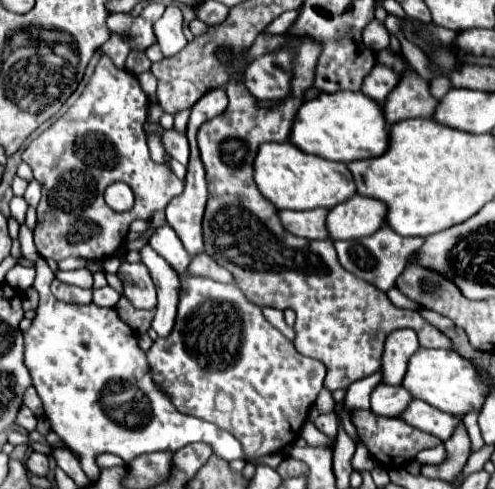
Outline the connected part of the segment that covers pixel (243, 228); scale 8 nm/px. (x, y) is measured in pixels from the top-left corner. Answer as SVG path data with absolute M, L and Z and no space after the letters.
M309 37L297 39L297 43L299 43L299 53L295 57L295 77L293 77L293 91L289 99L285 99L281 105L273 109L261 109L257 107L257 99L251 97L251 93L247 93L247 87L243 85L243 81L231 81L231 85L227 85L227 97L229 97L227 111L219 115L219 119L215 117L199 129L197 141L199 141L201 161L207 169L207 181L209 181L209 203L207 203L205 219L203 219L203 237L205 237L205 253L213 257L219 265L223 265L227 271L233 273L237 287L245 293L249 301L253 301L259 307L267 305L275 309L295 311L297 315L295 349L301 355L319 359L327 367L325 387L329 391L335 391L335 389L347 389L357 379L369 377L379 371L385 339L395 329L403 329L403 327L415 329L419 337L419 345L425 349L451 349L451 343L447 341L447 337L443 337L443 333L439 333L439 329L435 329L433 325L427 325L427 321L419 313L395 307L383 291L347 273L339 265L333 241L329 239L307 241L303 237L289 233L281 225L279 209L271 205L265 197L261 197L253 181L253 161L255 161L257 149L261 143L267 143L267 141L285 143L289 139L291 123L295 119L295 113L299 111L303 93L313 85L315 65L321 53L321 45Z

